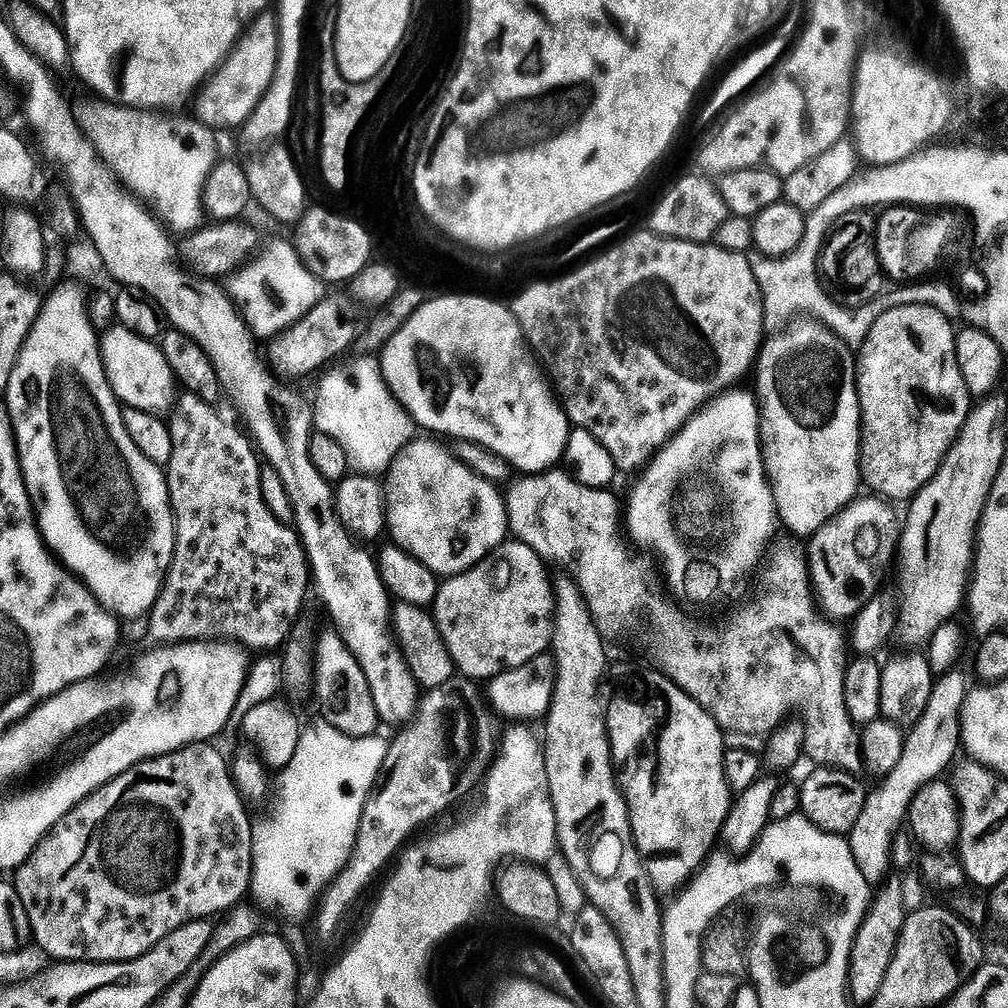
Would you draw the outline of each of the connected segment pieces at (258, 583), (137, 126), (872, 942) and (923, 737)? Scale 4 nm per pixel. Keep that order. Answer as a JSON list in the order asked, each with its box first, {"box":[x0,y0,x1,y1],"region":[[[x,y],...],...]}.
[{"box":[148,394,310,654],"region":[[[184,394],[177,399],[170,413],[174,450],[170,454],[170,462],[166,465],[166,479],[168,497],[172,503],[172,518],[176,523],[176,539],[168,569],[164,573],[164,584],[160,587],[160,596],[150,613],[152,625],[149,626],[148,632],[156,639],[156,642],[161,642],[163,645],[195,642],[205,638],[229,638],[245,649],[257,648],[257,653],[264,654],[268,652],[267,648],[279,649],[285,643],[286,633],[289,631],[288,626],[299,612],[304,602],[306,588],[308,586],[309,589],[310,586],[310,563],[295,527],[278,522],[278,518],[270,514],[262,498],[262,482],[260,481],[262,460],[253,441],[245,433],[244,437],[234,425],[227,424],[214,409],[216,408],[211,403],[201,399],[199,395]]]},{"box":[88,104,218,233],"region":[[[100,104],[90,112],[92,132],[89,131],[88,136],[95,154],[107,165],[117,181],[136,200],[147,205],[173,233],[174,231],[195,233],[206,219],[204,187],[208,175],[212,173],[212,167],[218,162],[217,133],[195,118],[175,120],[172,116],[159,116],[160,112],[156,110],[116,104]]]},{"box":[846,879,909,1005],"region":[[[887,879],[880,894],[871,901],[864,920],[856,930],[852,939],[852,951],[848,954],[848,979],[846,992],[851,1003],[869,1005],[879,991],[892,957],[895,956],[896,943],[903,929],[904,920],[909,915],[909,909],[904,909],[904,888],[900,881]]]},{"box":[848,674,970,886],"region":[[[944,674],[933,683],[930,702],[926,706],[926,712],[916,725],[905,737],[902,758],[898,766],[889,773],[882,781],[882,786],[869,793],[866,806],[863,808],[862,816],[855,823],[854,830],[849,832],[848,841],[851,853],[858,865],[858,870],[870,886],[881,885],[891,871],[892,843],[894,835],[901,827],[900,822],[905,821],[909,815],[909,809],[917,792],[925,785],[941,779],[940,776],[953,767],[957,759],[956,751],[962,748],[959,727],[944,728],[947,720],[955,721],[964,706],[964,699],[968,696],[970,687],[957,674]]]}]

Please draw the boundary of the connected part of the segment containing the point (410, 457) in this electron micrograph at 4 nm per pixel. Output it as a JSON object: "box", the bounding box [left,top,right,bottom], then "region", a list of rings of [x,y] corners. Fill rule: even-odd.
{"box":[383,438,510,578],"region":[[[413,438],[408,441],[395,455],[390,467],[386,472],[388,481],[383,481],[383,493],[386,497],[386,517],[387,531],[394,539],[395,547],[403,548],[414,558],[418,558],[418,562],[422,562],[430,571],[435,572],[437,577],[447,578],[449,576],[457,576],[459,572],[465,572],[467,568],[473,568],[479,560],[484,560],[493,552],[495,548],[500,547],[505,543],[506,537],[509,535],[510,529],[508,526],[508,509],[506,507],[505,497],[502,492],[499,492],[497,485],[487,480],[487,478],[478,475],[474,469],[470,469],[459,459],[455,451],[447,452],[442,445],[439,444],[439,439],[428,438],[432,440],[420,440],[421,438]]]}

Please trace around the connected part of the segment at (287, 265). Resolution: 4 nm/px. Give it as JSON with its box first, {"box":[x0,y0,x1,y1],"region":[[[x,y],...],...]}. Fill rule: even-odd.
{"box":[226,243,326,337],"region":[[[291,243],[288,244],[272,244],[265,250],[261,256],[256,256],[252,260],[252,265],[241,266],[227,277],[226,292],[232,303],[238,309],[243,317],[245,324],[252,329],[257,337],[268,336],[275,337],[283,332],[285,328],[289,328],[302,319],[306,312],[310,312],[312,308],[325,299],[326,285],[323,280],[310,271],[310,269],[302,263],[300,255],[296,253],[295,247]]]}

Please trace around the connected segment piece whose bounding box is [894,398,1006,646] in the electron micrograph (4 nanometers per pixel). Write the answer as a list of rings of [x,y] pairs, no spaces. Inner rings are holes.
[[[988,398],[983,402],[977,403],[972,411],[968,414],[968,421],[962,426],[960,436],[956,439],[956,443],[948,451],[948,455],[940,464],[940,469],[934,474],[931,482],[924,487],[921,492],[917,492],[914,499],[911,501],[910,507],[912,509],[908,512],[908,524],[903,525],[900,543],[898,545],[898,565],[900,564],[900,613],[897,614],[896,620],[894,616],[894,636],[901,640],[904,644],[920,644],[920,646],[927,645],[931,640],[932,635],[939,630],[945,622],[951,621],[952,616],[960,608],[960,603],[965,603],[966,593],[970,588],[970,573],[974,568],[974,545],[978,540],[978,533],[980,531],[980,519],[984,516],[984,507],[988,501],[988,495],[992,489],[992,484],[998,478],[998,470],[1002,466],[1002,462],[1006,459],[1006,452],[1004,452],[1004,440],[1000,436],[996,436],[996,427],[1000,424],[1000,404],[996,398]]]

